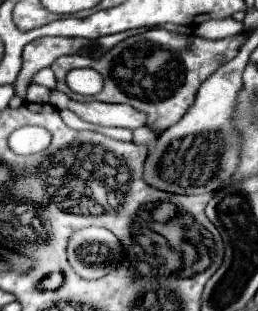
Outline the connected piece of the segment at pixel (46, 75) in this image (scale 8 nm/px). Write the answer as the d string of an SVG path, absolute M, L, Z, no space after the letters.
M46 67L46 69L38 71L38 73L36 73L36 77L32 77L32 81L34 81L34 83L38 83L38 85L44 85L44 87L50 87L50 89L54 89L54 87L56 87L56 77L54 77L54 73L52 73L52 69L50 69L50 67Z

